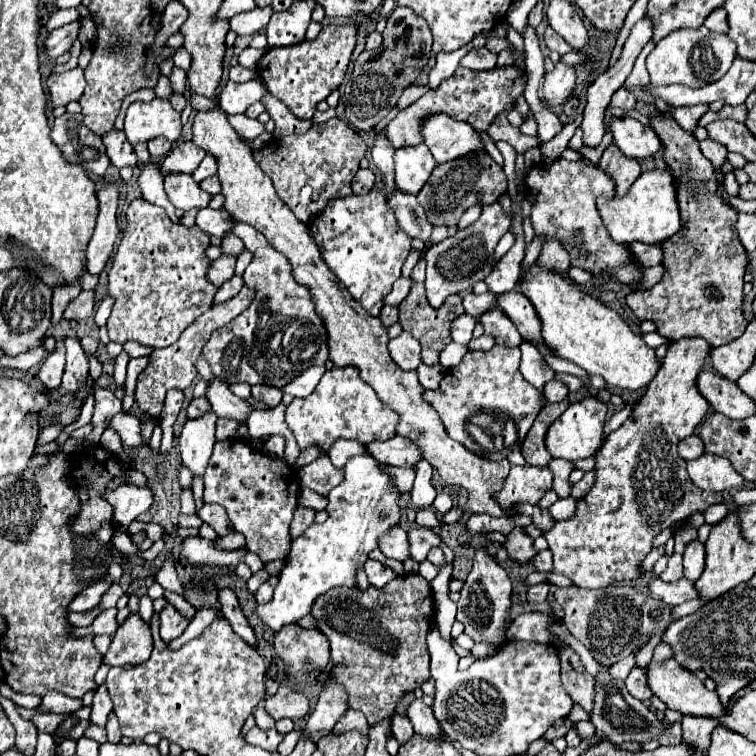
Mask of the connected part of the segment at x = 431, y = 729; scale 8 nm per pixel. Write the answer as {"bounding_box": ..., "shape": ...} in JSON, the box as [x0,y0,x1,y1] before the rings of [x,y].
{"bounding_box":[406,698,440,738],"shape":[[[420,698],[410,702],[406,716],[410,718],[414,732],[426,736],[426,738],[440,738],[440,724],[434,718],[434,712],[430,706],[426,706]]]}

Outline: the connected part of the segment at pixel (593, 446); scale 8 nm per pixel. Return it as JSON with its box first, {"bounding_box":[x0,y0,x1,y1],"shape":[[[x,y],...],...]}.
{"bounding_box":[546,398,606,460],"shape":[[[582,398],[580,402],[570,404],[558,420],[554,420],[546,432],[546,448],[552,458],[564,458],[564,460],[580,460],[586,456],[592,456],[602,446],[602,426],[606,422],[606,404],[598,398]]]}

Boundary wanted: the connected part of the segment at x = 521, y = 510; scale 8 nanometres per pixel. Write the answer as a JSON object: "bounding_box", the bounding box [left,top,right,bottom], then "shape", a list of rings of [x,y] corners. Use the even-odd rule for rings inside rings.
{"bounding_box":[516,504,554,532],"shape":[[[520,504],[520,506],[516,508],[516,516],[520,516],[520,514],[532,516],[532,518],[534,518],[534,526],[538,526],[542,532],[546,532],[546,530],[550,530],[550,528],[554,526],[554,520],[552,520],[550,512],[548,512],[548,510],[540,510],[538,506]]]}

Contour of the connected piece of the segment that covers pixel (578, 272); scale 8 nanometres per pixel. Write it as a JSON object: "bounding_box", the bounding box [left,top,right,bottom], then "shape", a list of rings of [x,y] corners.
{"bounding_box":[568,268,590,286],"shape":[[[570,268],[568,270],[568,276],[572,278],[572,282],[574,284],[578,284],[578,286],[584,286],[586,282],[590,282],[590,272],[586,272],[586,270],[582,270],[582,268]]]}

